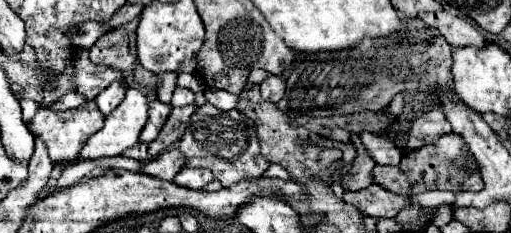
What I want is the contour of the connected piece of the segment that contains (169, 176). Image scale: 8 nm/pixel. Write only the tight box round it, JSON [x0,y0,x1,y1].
[141,149,183,181]

